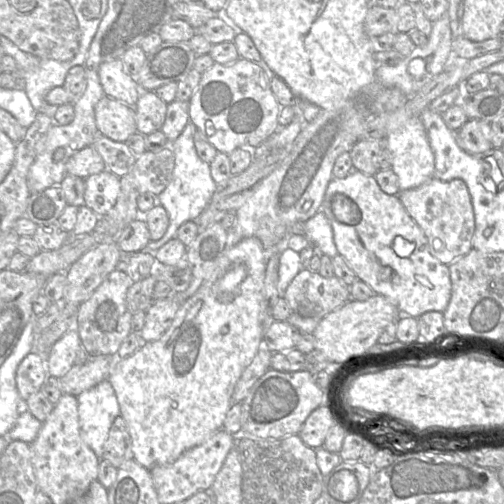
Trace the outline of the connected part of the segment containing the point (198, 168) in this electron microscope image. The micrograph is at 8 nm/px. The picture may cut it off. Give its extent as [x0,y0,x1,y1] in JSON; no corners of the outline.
[140,121,217,253]

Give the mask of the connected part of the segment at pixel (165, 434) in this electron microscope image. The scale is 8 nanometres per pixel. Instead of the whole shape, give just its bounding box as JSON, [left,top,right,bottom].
[108,237,267,470]

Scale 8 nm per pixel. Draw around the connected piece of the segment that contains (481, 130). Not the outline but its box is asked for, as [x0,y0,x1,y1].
[456,119,492,154]

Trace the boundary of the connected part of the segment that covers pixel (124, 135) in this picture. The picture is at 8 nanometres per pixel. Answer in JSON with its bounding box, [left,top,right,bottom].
[94,95,137,142]

